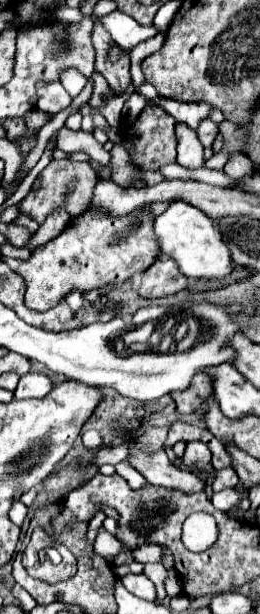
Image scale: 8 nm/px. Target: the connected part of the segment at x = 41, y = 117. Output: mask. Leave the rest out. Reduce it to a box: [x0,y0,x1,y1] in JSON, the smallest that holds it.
[23,109,51,131]

